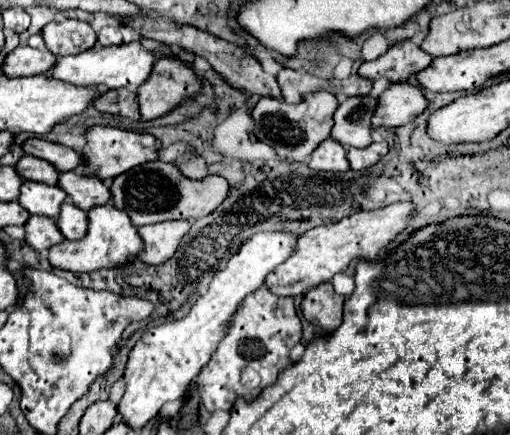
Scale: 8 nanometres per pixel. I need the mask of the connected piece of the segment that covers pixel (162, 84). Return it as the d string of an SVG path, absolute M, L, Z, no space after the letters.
M178 57L156 59L150 77L138 87L140 115L144 121L172 111L178 103L200 91L200 79Z

